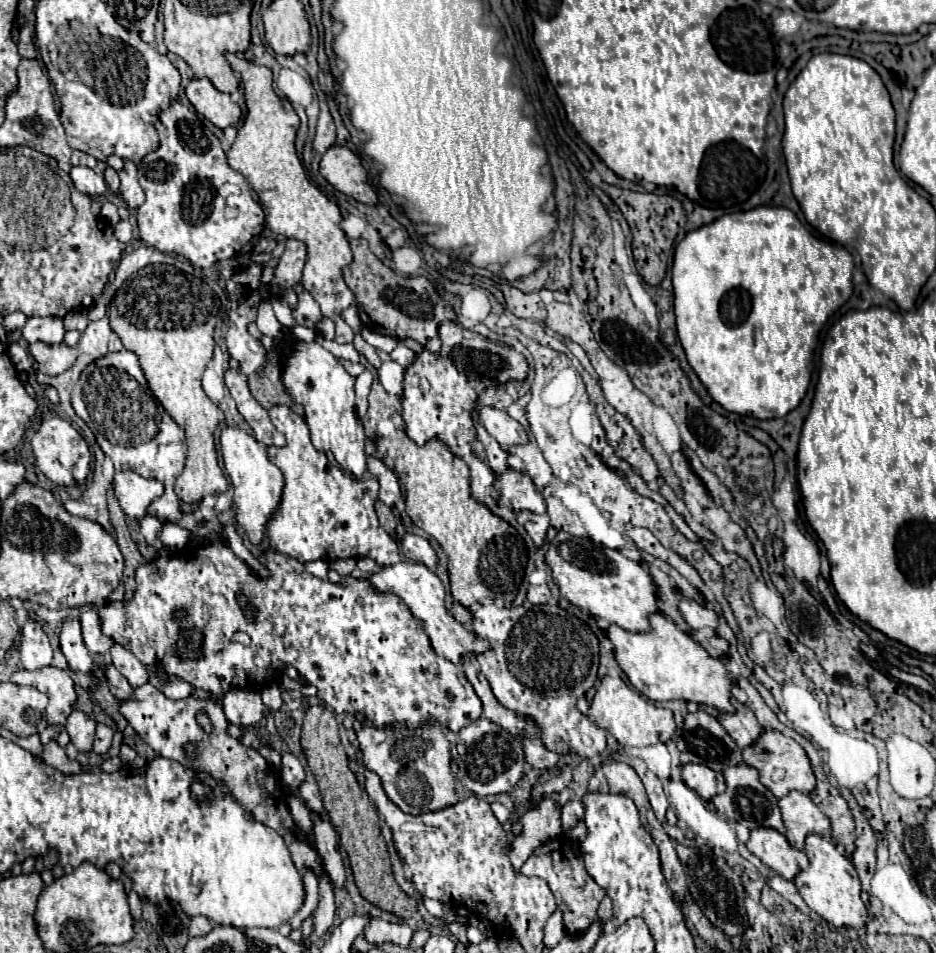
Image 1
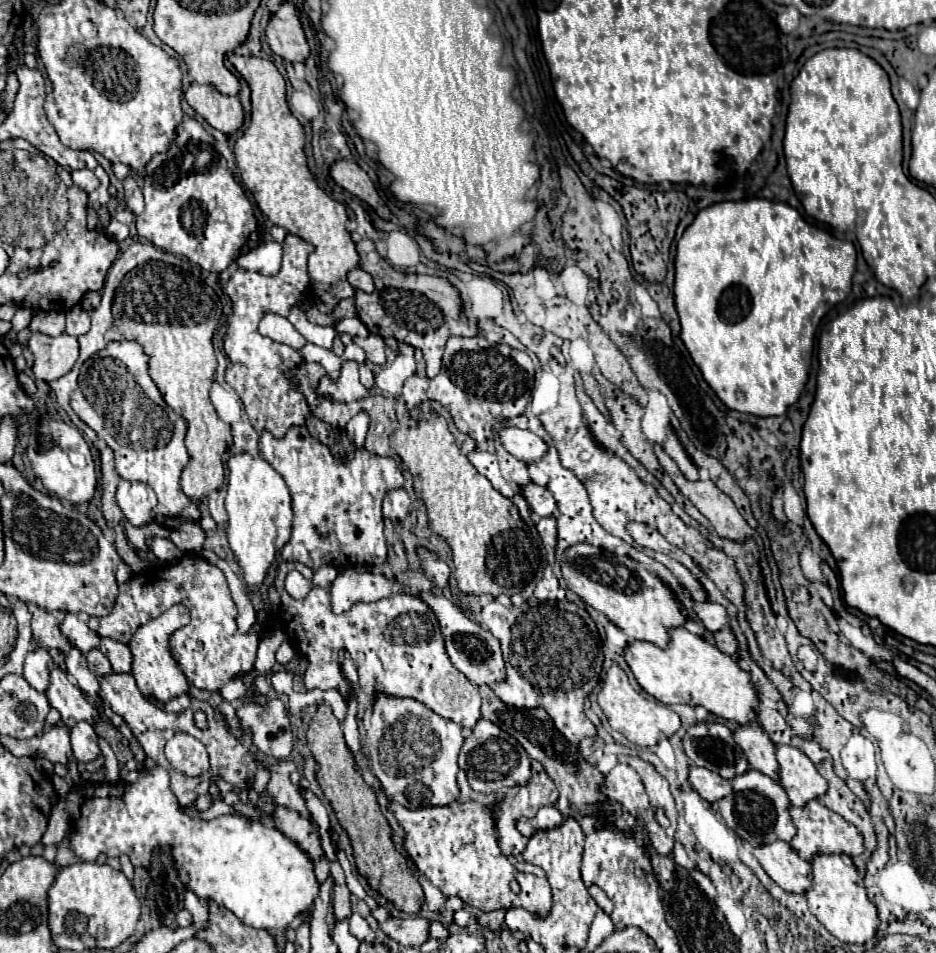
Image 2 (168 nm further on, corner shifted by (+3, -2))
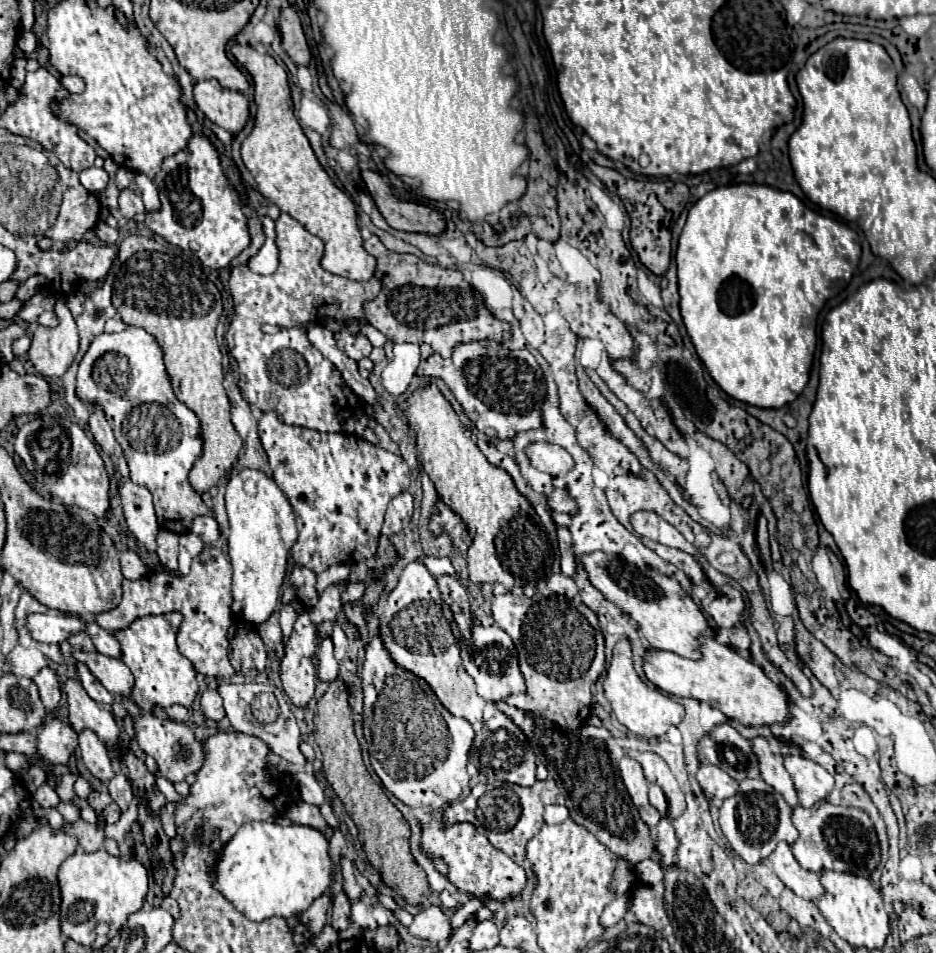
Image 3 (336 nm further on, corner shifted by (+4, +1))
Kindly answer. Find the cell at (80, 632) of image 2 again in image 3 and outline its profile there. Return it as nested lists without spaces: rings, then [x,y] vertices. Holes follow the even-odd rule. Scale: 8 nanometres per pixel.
[[[34,613],[28,615],[28,629],[32,639],[40,643],[62,643],[70,635],[86,631],[86,623],[76,615]]]

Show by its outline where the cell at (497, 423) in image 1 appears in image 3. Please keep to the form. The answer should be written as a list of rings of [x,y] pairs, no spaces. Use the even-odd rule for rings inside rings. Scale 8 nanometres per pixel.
[[[546,441],[528,443],[526,445],[526,457],[530,459],[532,467],[536,467],[538,471],[550,473],[554,477],[564,475],[574,465],[570,455],[562,447],[558,447],[554,443],[546,443]]]

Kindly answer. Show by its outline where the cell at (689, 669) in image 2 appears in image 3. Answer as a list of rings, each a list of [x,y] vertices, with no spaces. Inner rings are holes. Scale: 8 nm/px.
[[[700,637],[698,641],[700,659],[686,659],[670,651],[650,647],[642,665],[648,681],[668,695],[706,701],[708,705],[720,709],[728,719],[736,719],[742,725],[758,727],[788,719],[790,705],[786,693],[772,683],[758,665],[742,659],[732,647],[720,645],[714,637]]]

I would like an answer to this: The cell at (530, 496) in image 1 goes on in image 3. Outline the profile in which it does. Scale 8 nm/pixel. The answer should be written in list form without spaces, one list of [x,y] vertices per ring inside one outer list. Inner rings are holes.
[[[554,489],[548,495],[548,507],[556,513],[570,513],[570,511],[574,511],[574,501],[566,493],[566,489]]]

